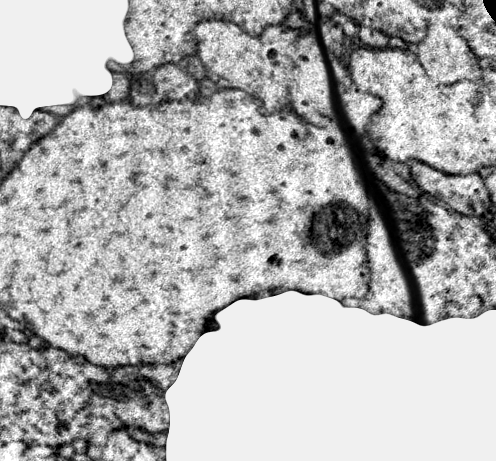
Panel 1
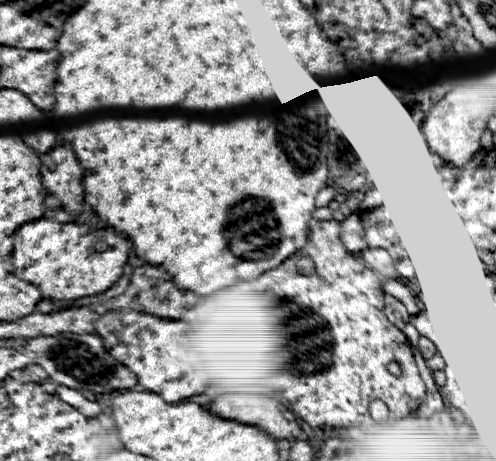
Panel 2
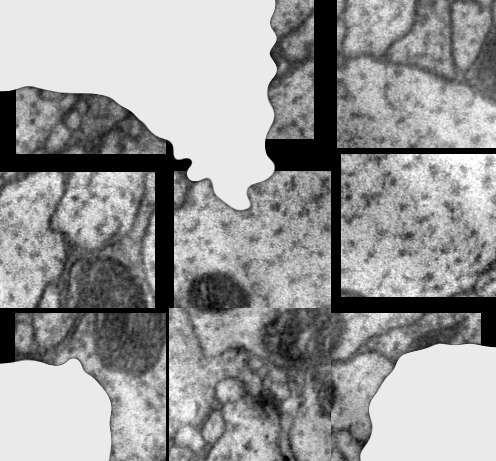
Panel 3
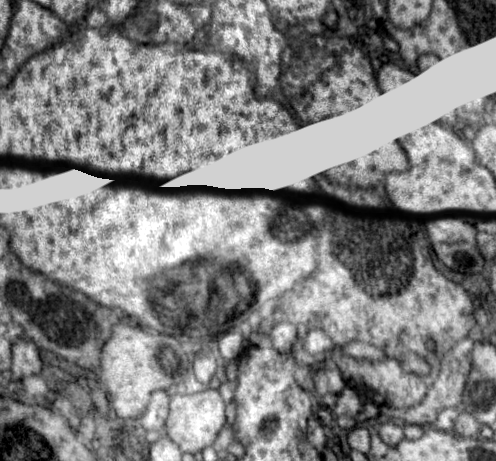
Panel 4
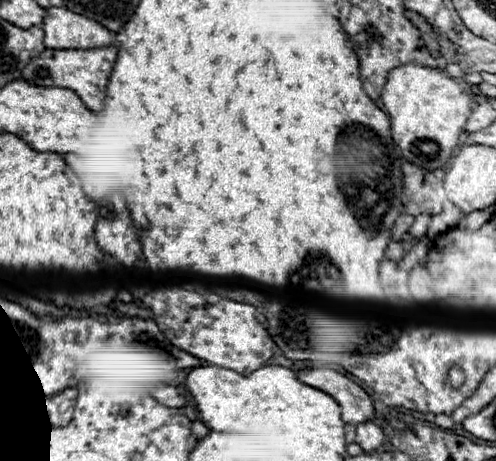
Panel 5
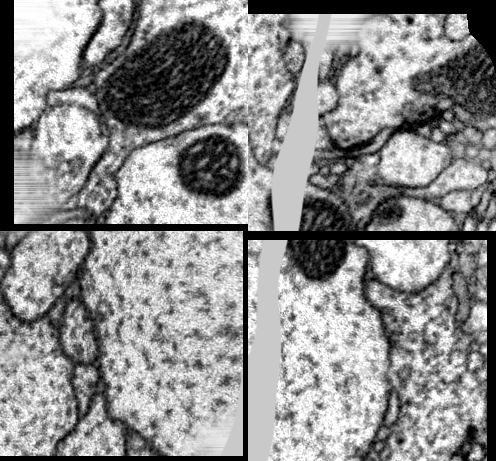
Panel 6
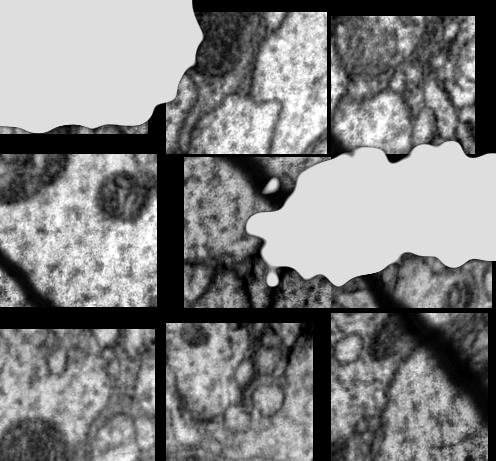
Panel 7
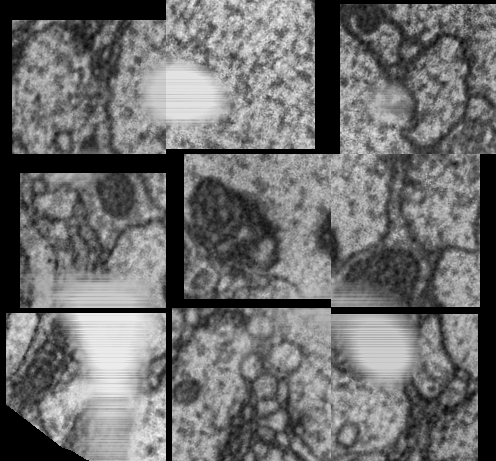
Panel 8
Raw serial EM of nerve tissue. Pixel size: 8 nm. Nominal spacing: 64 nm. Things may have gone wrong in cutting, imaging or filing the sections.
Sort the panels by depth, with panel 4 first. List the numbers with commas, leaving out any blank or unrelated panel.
4, 7, 8, 1, 3, 5, 6, 2

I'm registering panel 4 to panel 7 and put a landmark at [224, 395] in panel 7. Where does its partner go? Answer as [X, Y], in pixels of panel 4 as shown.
[276, 361]

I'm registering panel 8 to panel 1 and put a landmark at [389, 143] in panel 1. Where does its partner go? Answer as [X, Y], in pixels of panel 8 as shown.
[445, 278]

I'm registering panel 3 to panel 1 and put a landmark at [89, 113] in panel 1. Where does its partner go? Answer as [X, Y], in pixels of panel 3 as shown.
[354, 65]

